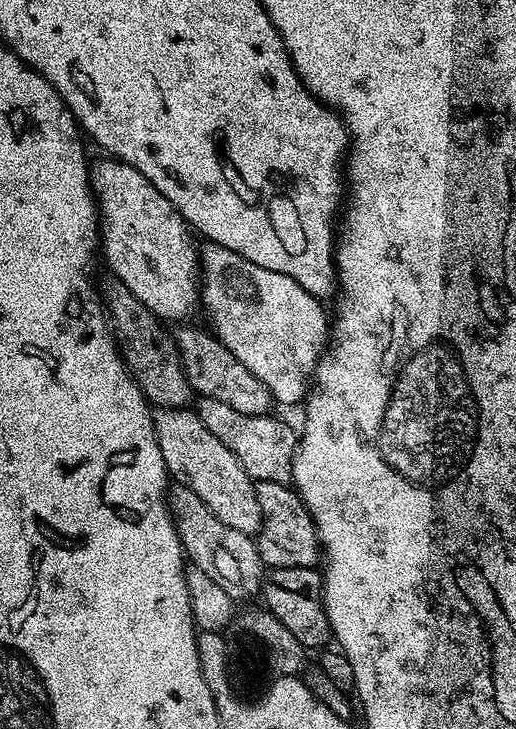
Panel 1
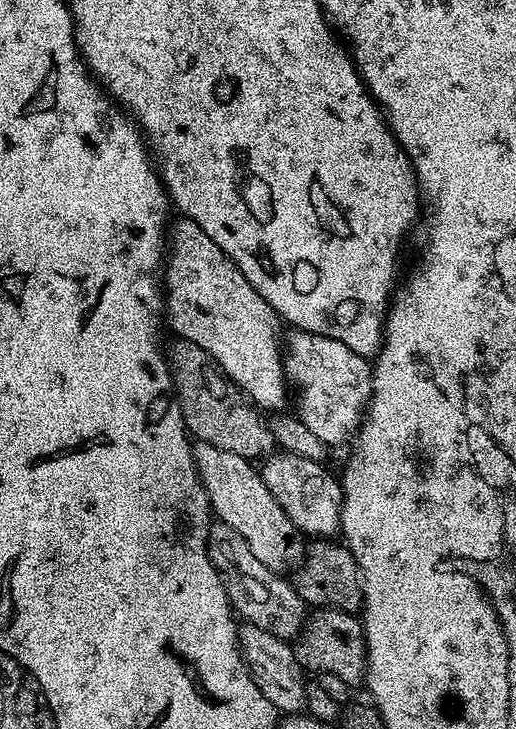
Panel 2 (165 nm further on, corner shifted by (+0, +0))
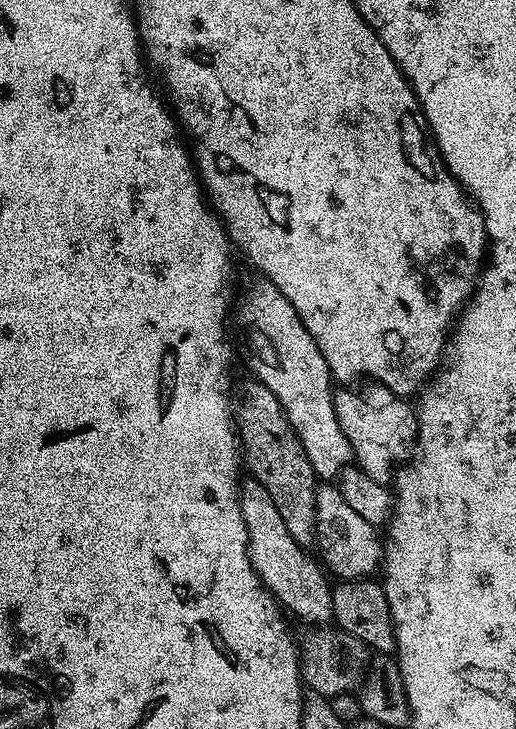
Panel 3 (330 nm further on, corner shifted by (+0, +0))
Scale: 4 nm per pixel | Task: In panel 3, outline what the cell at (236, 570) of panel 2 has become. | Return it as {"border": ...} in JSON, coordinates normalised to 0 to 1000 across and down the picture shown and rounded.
{"border":[[[612,859],[589,872],[589,879],[579,879],[581,897],[581,930],[587,942],[599,951],[612,951],[624,956],[641,957],[672,949],[688,951],[707,937],[709,918],[717,911],[715,890],[694,875],[686,875],[676,867],[663,867],[643,859]]]}

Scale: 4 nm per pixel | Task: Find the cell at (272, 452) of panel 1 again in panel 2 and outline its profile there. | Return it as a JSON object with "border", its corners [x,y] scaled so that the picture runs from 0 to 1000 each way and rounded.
{"border":[[[535,617],[500,642],[504,654],[516,661],[516,672],[539,683],[539,694],[554,700],[554,711],[562,711],[568,726],[597,738],[643,738],[661,728],[659,701],[667,672],[657,657],[649,652],[643,654],[628,641],[618,631]]]}

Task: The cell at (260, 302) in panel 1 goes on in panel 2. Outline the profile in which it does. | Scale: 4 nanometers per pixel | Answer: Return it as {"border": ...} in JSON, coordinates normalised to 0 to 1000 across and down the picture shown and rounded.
{"border":[[[579,453],[560,457],[547,472],[547,487],[550,514],[560,528],[581,536],[572,564],[583,579],[614,601],[624,601],[628,609],[672,610],[688,599],[702,567],[713,558],[713,546],[721,542],[721,499],[647,464]]]}

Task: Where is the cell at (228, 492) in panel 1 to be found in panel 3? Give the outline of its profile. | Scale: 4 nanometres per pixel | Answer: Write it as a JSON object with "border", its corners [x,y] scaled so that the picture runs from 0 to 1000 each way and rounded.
{"border":[[[483,657],[465,671],[465,698],[481,728],[481,763],[504,797],[560,841],[568,840],[593,859],[636,859],[643,849],[643,809],[630,781],[579,746],[547,716],[531,683],[498,661]]]}

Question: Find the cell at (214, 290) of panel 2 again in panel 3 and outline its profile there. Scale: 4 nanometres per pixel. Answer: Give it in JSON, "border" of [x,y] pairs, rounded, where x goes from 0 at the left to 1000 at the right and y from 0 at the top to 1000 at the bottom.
{"border":[[[496,381],[488,390],[488,402],[467,414],[465,444],[473,449],[473,461],[481,465],[483,475],[488,476],[481,483],[486,514],[525,535],[531,546],[539,546],[550,560],[550,572],[578,595],[593,617],[593,628],[601,628],[601,636],[609,639],[614,654],[628,661],[649,660],[659,646],[684,635],[686,621],[655,579],[643,509],[636,506],[624,480],[616,480],[616,469],[601,464],[601,453],[593,453],[585,436],[578,436],[578,425],[562,420],[562,409],[554,409],[554,403],[539,398],[539,392],[510,381]]]}

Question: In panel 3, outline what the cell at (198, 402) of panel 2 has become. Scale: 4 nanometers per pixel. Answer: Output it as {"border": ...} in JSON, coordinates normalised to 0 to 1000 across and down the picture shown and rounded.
{"border":[[[483,520],[473,532],[473,545],[455,556],[453,576],[461,583],[461,598],[469,605],[469,631],[488,649],[486,657],[504,665],[531,683],[547,716],[574,743],[591,749],[603,748],[612,728],[612,671],[616,654],[578,595],[550,572],[550,560],[531,546],[531,540],[502,521]]]}

